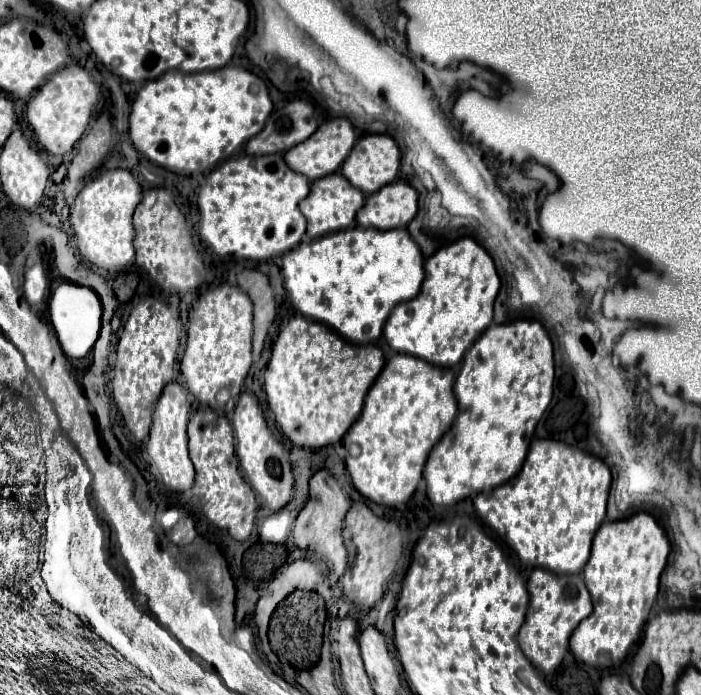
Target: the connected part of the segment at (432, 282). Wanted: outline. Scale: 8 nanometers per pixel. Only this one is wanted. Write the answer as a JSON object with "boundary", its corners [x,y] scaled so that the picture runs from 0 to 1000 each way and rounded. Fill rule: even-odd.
{"boundary":[[[672,341],[626,358],[606,376],[606,404],[595,427],[569,436],[549,465],[549,488],[558,502],[598,514],[626,528],[646,528],[660,508],[700,468],[703,436],[715,404],[703,373]]]}

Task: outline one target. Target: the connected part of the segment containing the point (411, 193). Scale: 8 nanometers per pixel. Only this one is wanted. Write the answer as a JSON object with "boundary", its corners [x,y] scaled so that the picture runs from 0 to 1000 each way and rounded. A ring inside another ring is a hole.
{"boundary":[[[578,260],[549,266],[524,283],[521,295],[509,306],[509,324],[535,329],[581,327],[595,306],[595,286],[598,278]]]}

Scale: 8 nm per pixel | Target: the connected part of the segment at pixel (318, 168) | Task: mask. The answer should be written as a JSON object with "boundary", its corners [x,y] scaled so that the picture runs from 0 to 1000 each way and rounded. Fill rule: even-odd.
{"boundary":[[[481,168],[481,171],[464,174],[438,203],[432,203],[432,206],[421,209],[418,214],[412,214],[407,220],[407,232],[418,246],[435,252],[441,260],[449,260],[449,258],[458,258],[464,252],[472,252],[472,249],[484,246],[484,240],[495,229],[498,217],[504,214],[506,203],[509,203],[509,194],[506,194],[506,186],[498,177],[498,171]]]}

